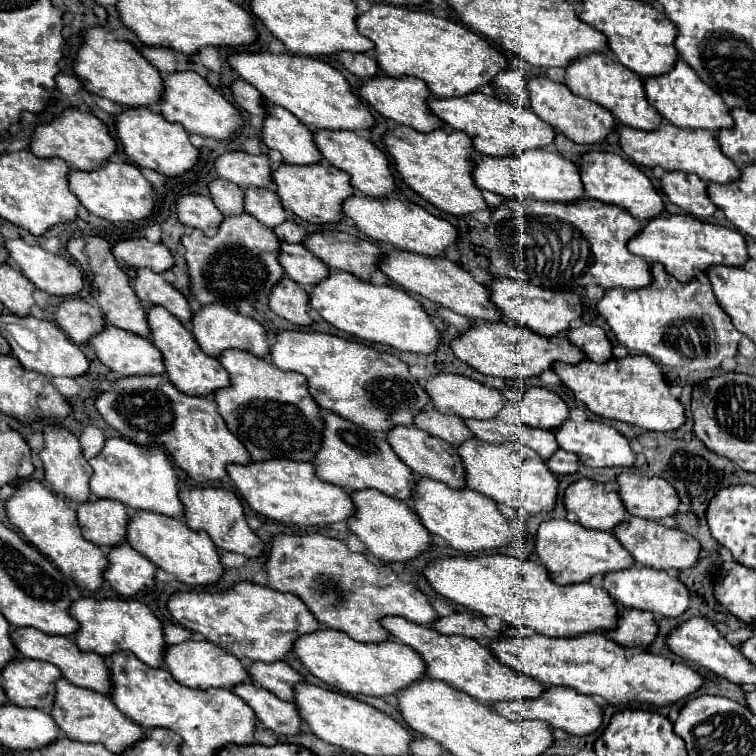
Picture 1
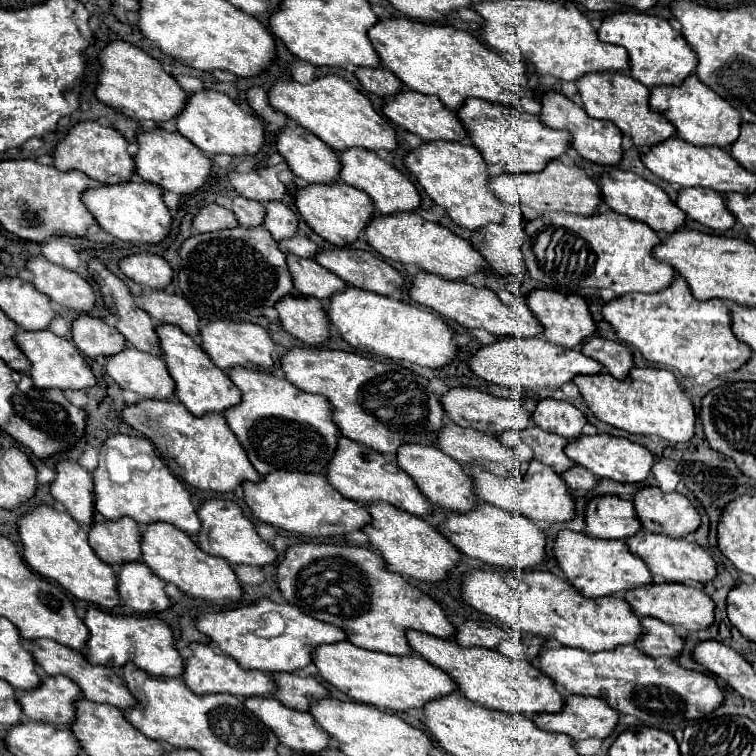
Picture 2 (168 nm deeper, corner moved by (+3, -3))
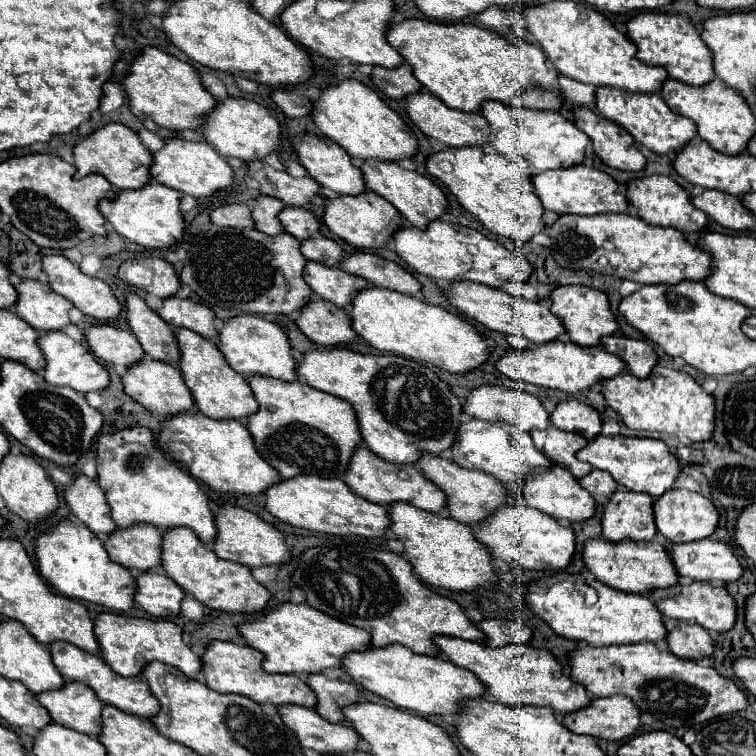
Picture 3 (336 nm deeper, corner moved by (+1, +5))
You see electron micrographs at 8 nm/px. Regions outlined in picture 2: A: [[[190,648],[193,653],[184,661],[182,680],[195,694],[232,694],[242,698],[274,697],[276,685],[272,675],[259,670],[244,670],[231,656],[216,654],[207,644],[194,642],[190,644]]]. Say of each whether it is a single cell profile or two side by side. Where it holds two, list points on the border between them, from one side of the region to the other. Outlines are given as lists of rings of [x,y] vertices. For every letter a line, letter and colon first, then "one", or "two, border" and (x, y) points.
A: one

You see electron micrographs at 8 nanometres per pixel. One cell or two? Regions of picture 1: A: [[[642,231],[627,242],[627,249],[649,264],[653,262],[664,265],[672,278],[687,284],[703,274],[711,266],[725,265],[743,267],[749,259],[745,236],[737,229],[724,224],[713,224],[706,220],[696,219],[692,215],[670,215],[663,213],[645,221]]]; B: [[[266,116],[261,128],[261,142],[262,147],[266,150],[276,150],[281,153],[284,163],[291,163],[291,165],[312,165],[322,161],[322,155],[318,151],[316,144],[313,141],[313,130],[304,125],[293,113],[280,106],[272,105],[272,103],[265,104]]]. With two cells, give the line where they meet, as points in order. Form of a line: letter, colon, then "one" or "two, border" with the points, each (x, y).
A: one
B: one

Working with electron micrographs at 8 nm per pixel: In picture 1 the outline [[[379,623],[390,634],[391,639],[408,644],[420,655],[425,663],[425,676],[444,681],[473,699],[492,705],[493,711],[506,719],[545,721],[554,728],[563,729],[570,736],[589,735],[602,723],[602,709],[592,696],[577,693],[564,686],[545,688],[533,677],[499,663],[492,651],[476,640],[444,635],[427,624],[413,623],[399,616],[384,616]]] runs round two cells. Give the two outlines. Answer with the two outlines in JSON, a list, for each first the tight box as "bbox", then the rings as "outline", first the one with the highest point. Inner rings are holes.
[{"bbox":[379,616,545,705],"outline":[[[384,616],[379,623],[391,639],[408,644],[420,655],[425,663],[425,676],[444,681],[482,703],[493,705],[500,701],[540,698],[545,689],[533,677],[499,663],[492,651],[469,637],[444,635],[427,624],[413,623],[399,616]]]},{"bbox":[492,686,603,736],"outline":[[[564,686],[545,688],[540,698],[495,702],[492,708],[511,721],[518,719],[545,721],[554,728],[563,729],[570,736],[589,735],[600,727],[603,720],[602,709],[594,702],[592,696],[577,693],[574,689]]]}]

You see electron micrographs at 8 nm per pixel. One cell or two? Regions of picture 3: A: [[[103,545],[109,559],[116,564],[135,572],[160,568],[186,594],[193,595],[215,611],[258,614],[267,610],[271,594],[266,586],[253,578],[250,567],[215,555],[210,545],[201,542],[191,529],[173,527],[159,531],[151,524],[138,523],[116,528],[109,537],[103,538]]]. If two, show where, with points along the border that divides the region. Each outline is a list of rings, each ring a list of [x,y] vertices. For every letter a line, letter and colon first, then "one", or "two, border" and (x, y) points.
A: two, border (162, 531), (159, 557), (160, 567)

